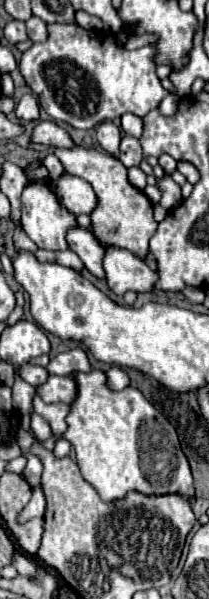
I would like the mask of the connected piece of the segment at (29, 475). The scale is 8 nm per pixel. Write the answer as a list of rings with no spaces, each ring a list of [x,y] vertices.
[[[26,453],[28,457],[28,465],[24,469],[24,479],[30,483],[30,487],[38,487],[40,485],[40,475],[42,475],[42,461],[36,455]]]

